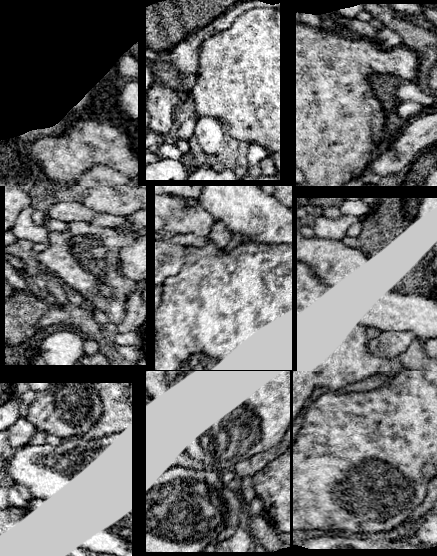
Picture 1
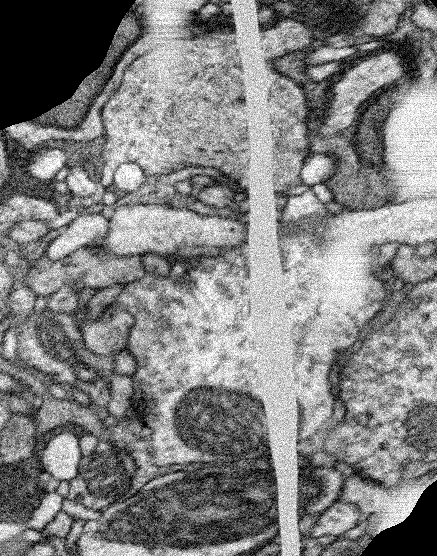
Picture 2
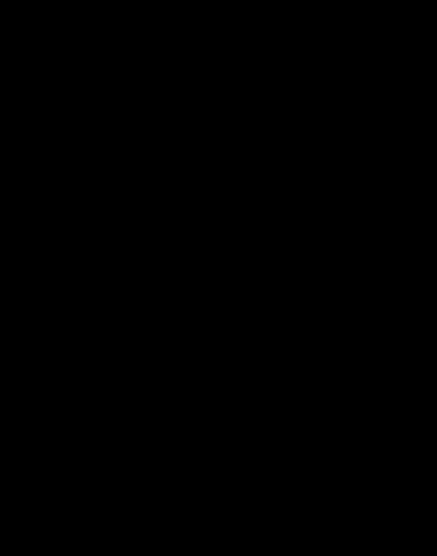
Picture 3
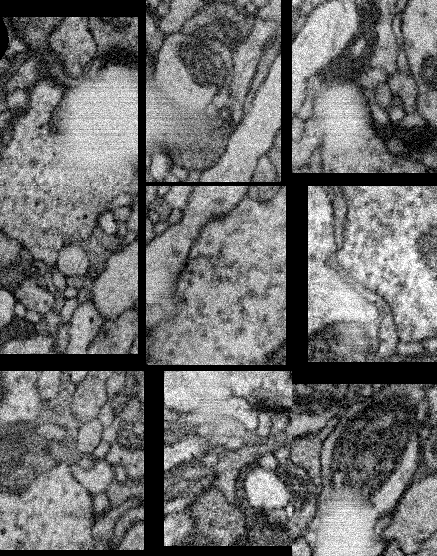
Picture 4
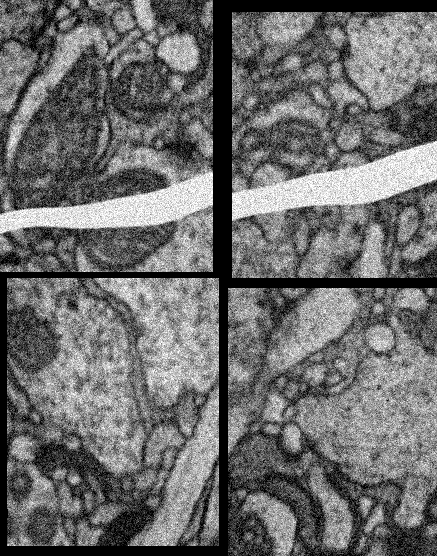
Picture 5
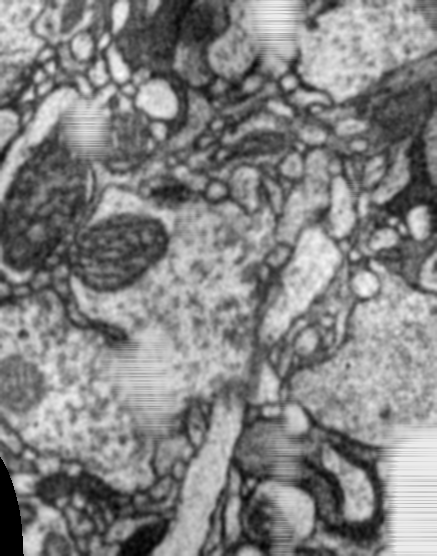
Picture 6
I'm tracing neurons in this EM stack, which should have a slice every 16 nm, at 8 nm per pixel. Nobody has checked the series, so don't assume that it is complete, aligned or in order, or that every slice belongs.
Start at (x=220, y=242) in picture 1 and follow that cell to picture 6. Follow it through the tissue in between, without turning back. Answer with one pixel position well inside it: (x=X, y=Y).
(x=278, y=260)

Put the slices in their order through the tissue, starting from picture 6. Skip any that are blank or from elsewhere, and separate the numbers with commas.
6, 2, 5, 4, 1

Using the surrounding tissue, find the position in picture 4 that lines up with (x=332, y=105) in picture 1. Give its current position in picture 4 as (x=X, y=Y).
(x=71, y=174)

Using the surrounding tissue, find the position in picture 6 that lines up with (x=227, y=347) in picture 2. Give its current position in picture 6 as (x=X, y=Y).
(x=181, y=286)

